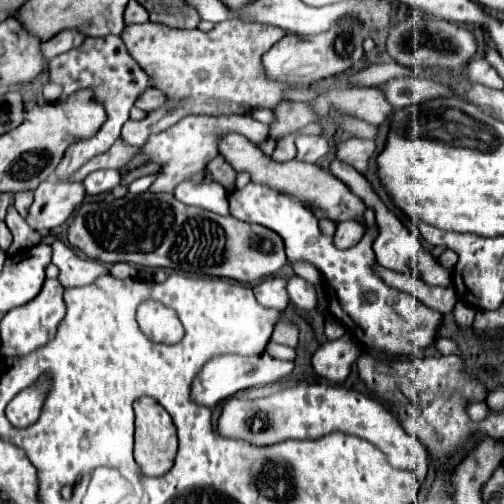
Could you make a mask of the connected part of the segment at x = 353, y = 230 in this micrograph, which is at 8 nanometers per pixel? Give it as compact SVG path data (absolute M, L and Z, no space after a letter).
M343 221L337 225L333 241L337 247L351 247L353 243L357 243L361 233L363 233L363 227L357 221Z

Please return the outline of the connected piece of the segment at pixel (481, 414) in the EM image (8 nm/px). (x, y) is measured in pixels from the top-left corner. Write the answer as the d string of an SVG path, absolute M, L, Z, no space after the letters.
M474 402L473 405L467 407L467 413L473 421L482 421L487 417L489 408L485 402Z

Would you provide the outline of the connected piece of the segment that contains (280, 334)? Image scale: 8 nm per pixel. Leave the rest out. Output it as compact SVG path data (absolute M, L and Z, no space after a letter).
M277 323L275 325L275 331L273 331L273 337L271 341L275 343L281 343L281 345L287 345L287 347L297 347L297 339L299 337L299 331L295 325L287 325L287 323Z

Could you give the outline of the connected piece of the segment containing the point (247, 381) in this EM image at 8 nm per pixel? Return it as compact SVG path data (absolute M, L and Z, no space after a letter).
M267 353L259 355L259 357L239 357L239 355L223 355L217 359L211 359L197 375L197 379L193 381L193 401L207 405L207 407L215 407L217 403L221 403L223 399L235 395L237 391L249 389L249 387L259 387L259 385L267 385L267 383L277 383L283 377L287 377L293 371L293 361L281 361L281 359L273 359Z

